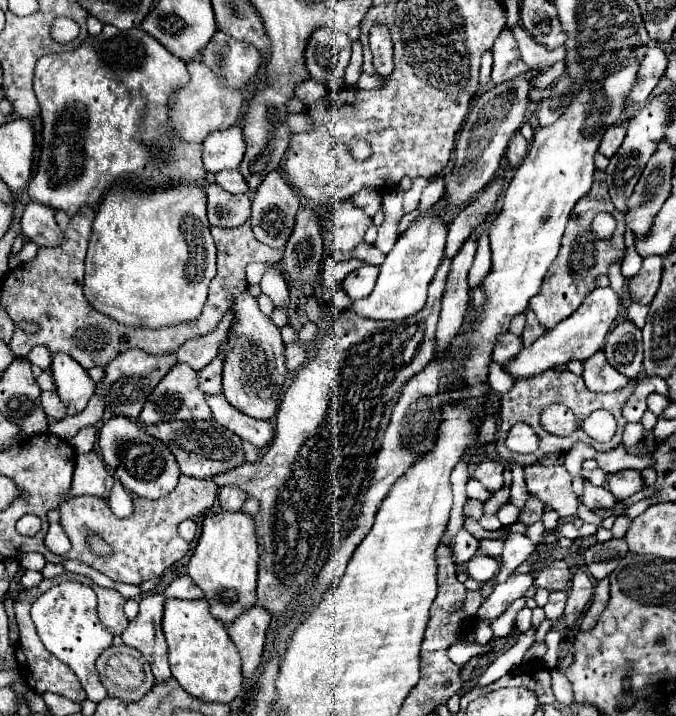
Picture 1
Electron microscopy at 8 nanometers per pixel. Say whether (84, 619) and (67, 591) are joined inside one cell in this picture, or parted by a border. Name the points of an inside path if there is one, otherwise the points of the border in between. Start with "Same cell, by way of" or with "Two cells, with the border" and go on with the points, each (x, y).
Same cell, by way of (79, 610)

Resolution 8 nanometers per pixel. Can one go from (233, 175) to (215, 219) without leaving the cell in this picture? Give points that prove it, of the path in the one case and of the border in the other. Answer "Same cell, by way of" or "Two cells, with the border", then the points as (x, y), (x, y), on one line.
Two cells, with the border (211, 181), (213, 183), (219, 184), (222, 188), (224, 188), (224, 190), (226, 190), (226, 192), (231, 192), (232, 194), (249, 193)

